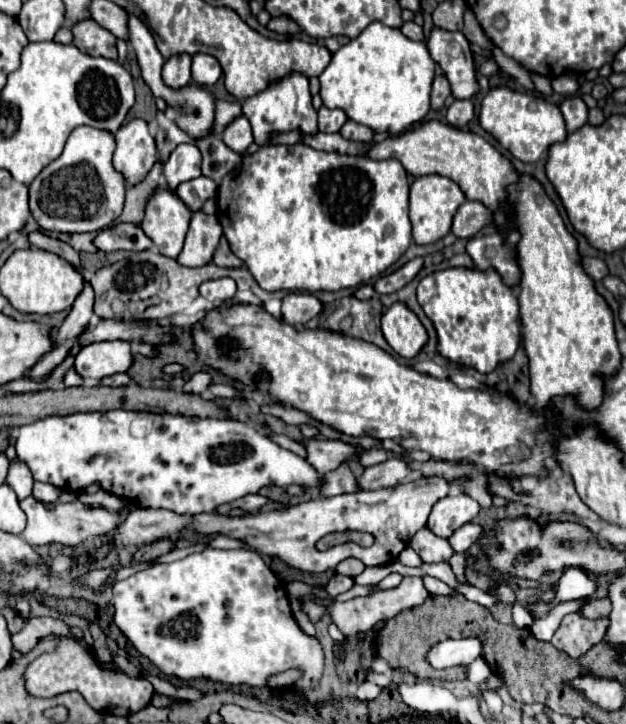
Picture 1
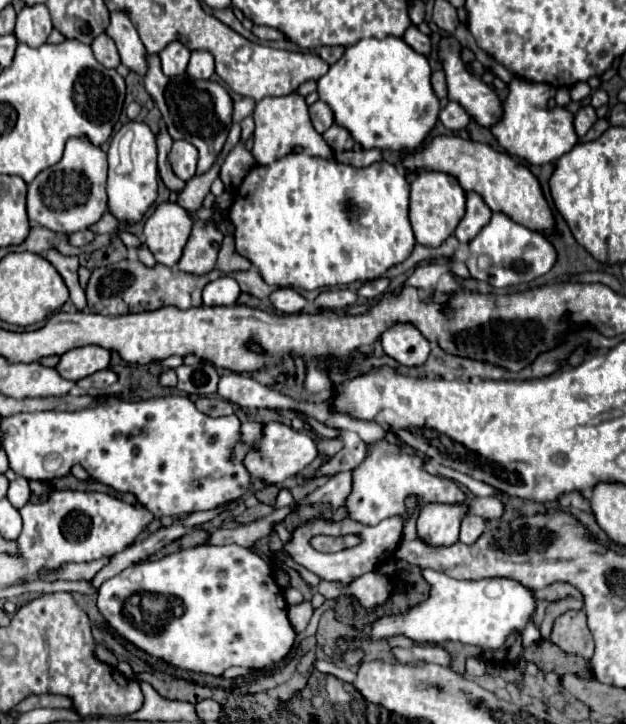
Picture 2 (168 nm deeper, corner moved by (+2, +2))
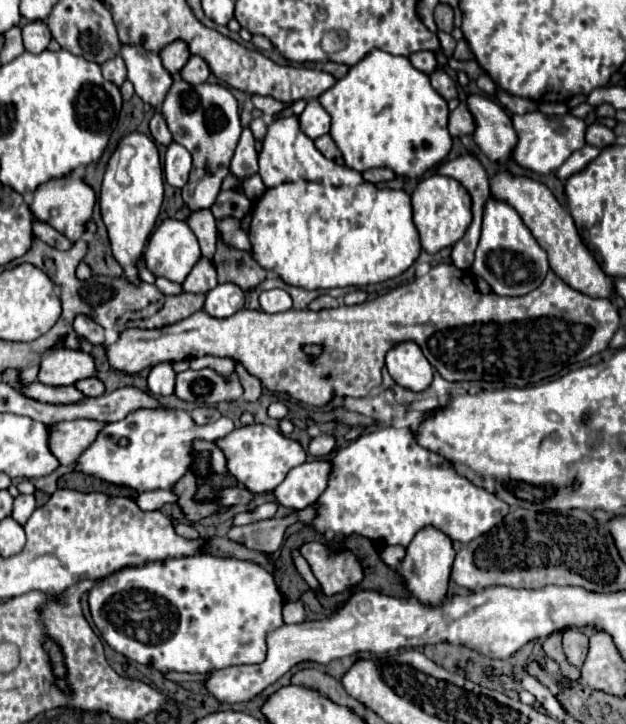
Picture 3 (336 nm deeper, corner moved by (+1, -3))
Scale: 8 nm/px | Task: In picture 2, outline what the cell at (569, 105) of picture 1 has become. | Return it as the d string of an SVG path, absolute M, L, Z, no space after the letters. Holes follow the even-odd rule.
M585 106L577 112L575 116L575 132L579 134L579 138L583 138L587 134L587 130L597 122L597 112L593 106Z

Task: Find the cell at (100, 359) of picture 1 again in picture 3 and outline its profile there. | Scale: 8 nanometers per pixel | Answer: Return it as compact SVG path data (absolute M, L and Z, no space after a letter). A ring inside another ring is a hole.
M52 349L40 363L38 381L46 385L74 385L80 379L92 377L96 371L94 357L78 349Z

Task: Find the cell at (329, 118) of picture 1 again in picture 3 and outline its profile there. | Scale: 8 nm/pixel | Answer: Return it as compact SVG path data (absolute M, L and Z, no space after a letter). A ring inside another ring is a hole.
M308 101L300 115L300 127L310 139L318 139L330 131L330 115L318 101Z

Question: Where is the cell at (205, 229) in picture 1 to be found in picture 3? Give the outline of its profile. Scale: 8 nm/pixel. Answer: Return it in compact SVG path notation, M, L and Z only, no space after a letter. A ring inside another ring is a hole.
M204 255L198 259L196 267L192 267L192 271L188 273L188 277L182 283L184 291L190 291L190 293L208 293L216 285L218 285L216 269L214 269L212 261Z

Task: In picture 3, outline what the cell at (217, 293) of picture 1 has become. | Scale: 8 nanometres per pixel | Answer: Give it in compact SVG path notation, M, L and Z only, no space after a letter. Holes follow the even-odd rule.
M220 283L206 295L204 311L212 317L230 317L244 307L244 291L234 283Z

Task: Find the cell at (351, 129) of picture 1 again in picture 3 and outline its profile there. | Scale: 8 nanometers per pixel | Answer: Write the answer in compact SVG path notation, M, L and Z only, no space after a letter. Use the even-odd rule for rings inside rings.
M322 135L322 137L318 137L314 143L316 143L318 151L320 151L324 157L334 159L334 161L338 161L338 159L342 157L342 155L340 155L340 149L336 147L336 143L334 143L334 139L332 139L330 135Z

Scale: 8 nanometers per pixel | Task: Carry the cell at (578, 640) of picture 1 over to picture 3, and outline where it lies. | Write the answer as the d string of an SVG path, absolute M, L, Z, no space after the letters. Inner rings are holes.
M568 627L568 631L564 631L562 647L564 647L564 655L568 663L572 663L574 667L584 665L584 659L588 655L588 637L580 629Z

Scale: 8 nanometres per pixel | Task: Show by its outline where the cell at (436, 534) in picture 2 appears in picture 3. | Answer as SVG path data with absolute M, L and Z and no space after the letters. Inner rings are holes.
M424 527L416 533L412 543L406 547L406 557L402 561L400 573L404 577L404 583L408 585L408 589L418 601L430 603L430 605L442 603L448 591L448 579L450 579L450 567L452 567L454 555L456 551L452 547L452 539L448 539L448 535L444 535L442 531L436 531L436 527Z

